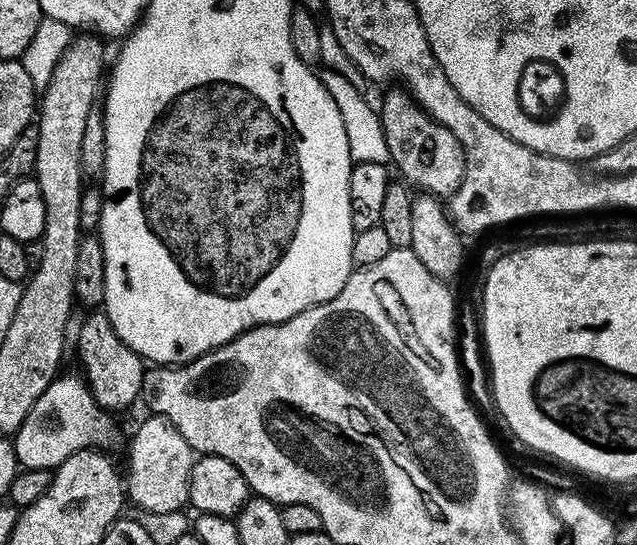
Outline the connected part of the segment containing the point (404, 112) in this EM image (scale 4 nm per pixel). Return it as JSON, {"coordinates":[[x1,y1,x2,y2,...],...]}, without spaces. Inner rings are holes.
{"coordinates":[[391,89,388,91,391,92,384,97,383,107,378,108,378,113,381,129,385,129,385,141,389,144,389,153,394,170,396,172,399,170,404,175,400,176,412,188,418,189,420,192,436,197,455,195,459,186,463,184,465,161,467,160,465,149,461,149,461,141,457,141,457,137,453,137,453,133,449,133,449,129,445,129,445,125,441,125,436,119,432,119,429,113,422,111,418,103,407,94,406,90]]}

